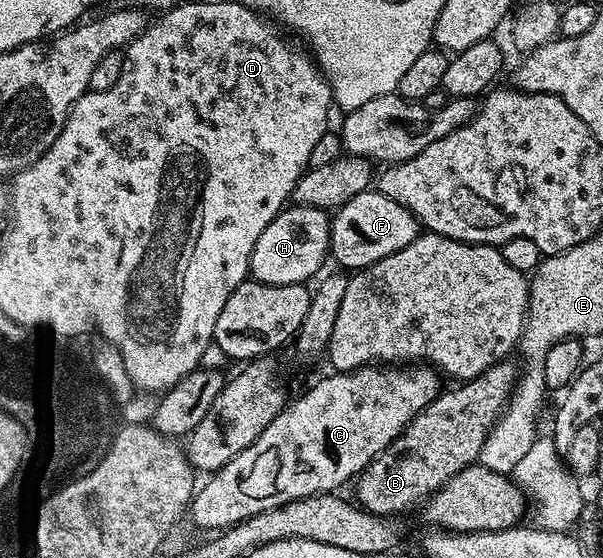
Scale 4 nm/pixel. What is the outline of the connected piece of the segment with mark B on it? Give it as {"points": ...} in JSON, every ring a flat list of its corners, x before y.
{"points":[[507,358,494,364,485,372,480,374,474,380,467,380,459,383,458,388,450,388,439,391,435,398,425,410,405,428,402,433,394,439,384,451,362,473,357,477,358,484,357,503,365,511,373,512,376,516,393,517,394,512,406,512,409,508,421,505,430,499,435,492,441,488,453,476,460,474,470,464,479,463,484,442,492,430,492,426,498,422,506,408,506,403,514,393,514,385,518,382,520,368,517,363,513,364,513,359]]}

